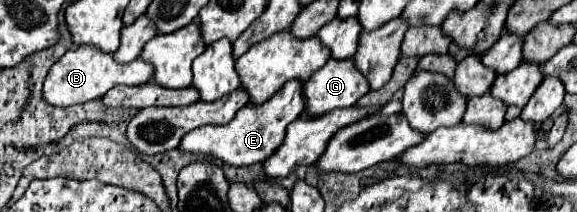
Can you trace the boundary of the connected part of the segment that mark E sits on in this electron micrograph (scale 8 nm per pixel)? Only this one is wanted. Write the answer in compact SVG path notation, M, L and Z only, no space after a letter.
M292 79L268 101L260 105L254 105L254 103L244 105L230 123L206 125L186 133L178 149L212 155L222 159L228 165L238 165L238 167L260 163L260 161L266 161L282 145L288 123L292 123L300 115L302 115L302 81Z

